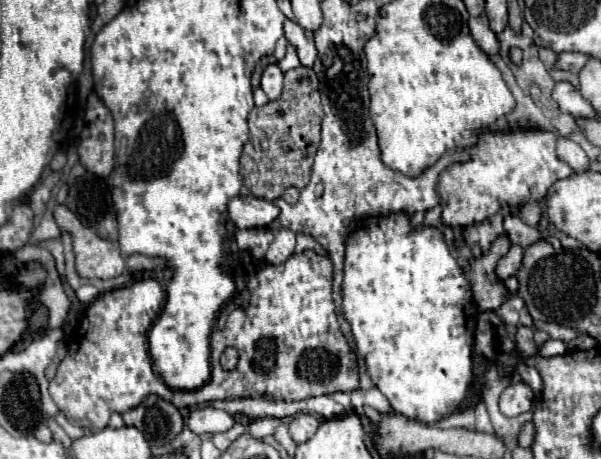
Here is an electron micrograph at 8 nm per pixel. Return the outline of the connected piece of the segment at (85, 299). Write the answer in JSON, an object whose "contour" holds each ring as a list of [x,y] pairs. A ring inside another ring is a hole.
{"contour":[[[86,284],[86,286],[82,286],[82,288],[76,290],[76,296],[78,296],[78,300],[80,300],[82,304],[88,304],[88,302],[92,302],[92,300],[98,296],[98,290],[96,290],[94,286]]]}

